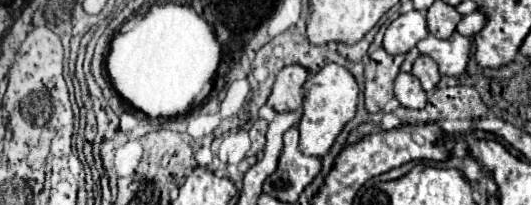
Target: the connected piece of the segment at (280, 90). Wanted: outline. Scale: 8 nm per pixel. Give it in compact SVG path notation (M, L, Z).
M289 65L283 67L277 73L273 91L267 99L267 105L273 107L277 113L285 111L301 111L303 105L303 83L307 79L309 71L301 65Z

